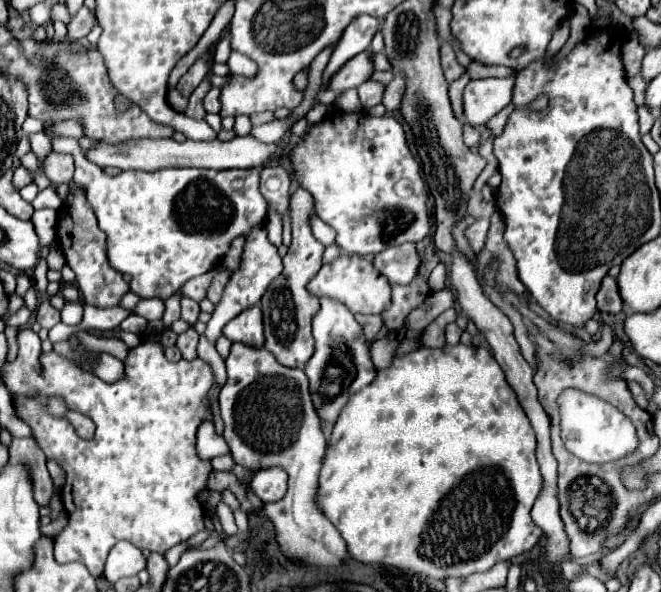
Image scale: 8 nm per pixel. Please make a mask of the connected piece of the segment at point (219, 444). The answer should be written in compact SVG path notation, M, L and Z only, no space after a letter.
M203 422L199 432L196 434L196 448L199 450L199 456L205 460L211 460L215 456L229 454L227 442L215 432L213 422Z

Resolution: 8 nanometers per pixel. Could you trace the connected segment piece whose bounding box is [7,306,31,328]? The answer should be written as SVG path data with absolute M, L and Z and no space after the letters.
M23 306L15 316L11 316L9 318L9 322L7 322L7 326L15 326L15 328L23 328L27 322L29 322L29 318L31 318L31 312L27 310L27 306Z

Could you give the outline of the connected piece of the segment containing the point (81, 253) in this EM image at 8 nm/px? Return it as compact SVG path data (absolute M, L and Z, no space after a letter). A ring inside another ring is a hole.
M71 186L67 200L57 216L57 240L63 250L63 256L67 260L67 266L77 274L77 286L83 294L85 304L97 306L97 308L111 308L121 302L121 298L129 292L129 286L115 268L107 262L107 236L99 230L95 222L95 214L91 206L87 206L87 198L79 186ZM65 234L69 240L65 240Z

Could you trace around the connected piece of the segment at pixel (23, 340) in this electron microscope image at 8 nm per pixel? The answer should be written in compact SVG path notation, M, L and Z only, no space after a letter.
M25 328L17 334L19 354L13 362L5 362L1 368L1 380L5 382L11 394L29 394L39 388L39 356L41 356L41 340L39 336Z

